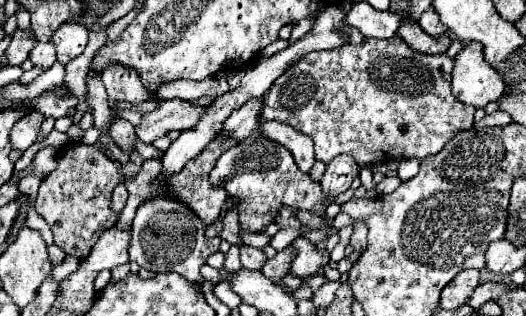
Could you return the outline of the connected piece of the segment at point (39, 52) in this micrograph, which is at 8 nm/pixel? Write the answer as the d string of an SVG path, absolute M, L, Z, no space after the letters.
M47 42L47 44L37 44L31 54L29 54L29 60L33 62L33 66L39 66L41 70L49 70L55 62L55 44L53 42Z

